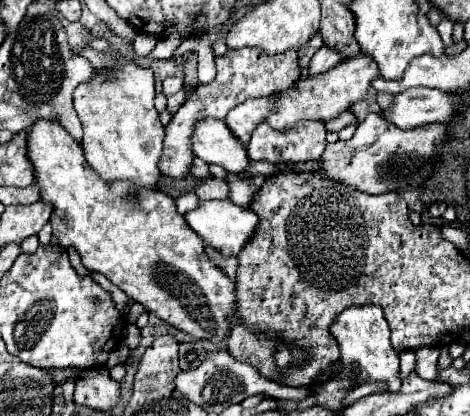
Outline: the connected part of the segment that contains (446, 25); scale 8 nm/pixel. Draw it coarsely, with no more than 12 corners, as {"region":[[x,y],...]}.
{"region":[[442,18],[438,34],[446,46],[454,44],[452,40],[452,20]]}

